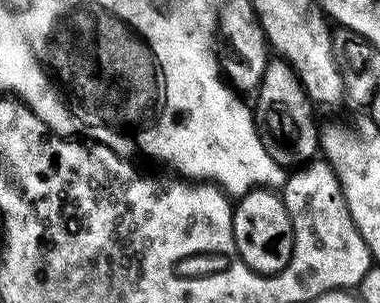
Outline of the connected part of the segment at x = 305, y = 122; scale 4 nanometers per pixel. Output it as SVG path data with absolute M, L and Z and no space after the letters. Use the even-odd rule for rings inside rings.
M283 59L269 60L260 80L260 88L255 90L255 97L254 113L266 138L270 156L285 167L291 166L291 161L307 163L313 160L320 148L320 129L312 114L314 103L309 99L295 69Z

